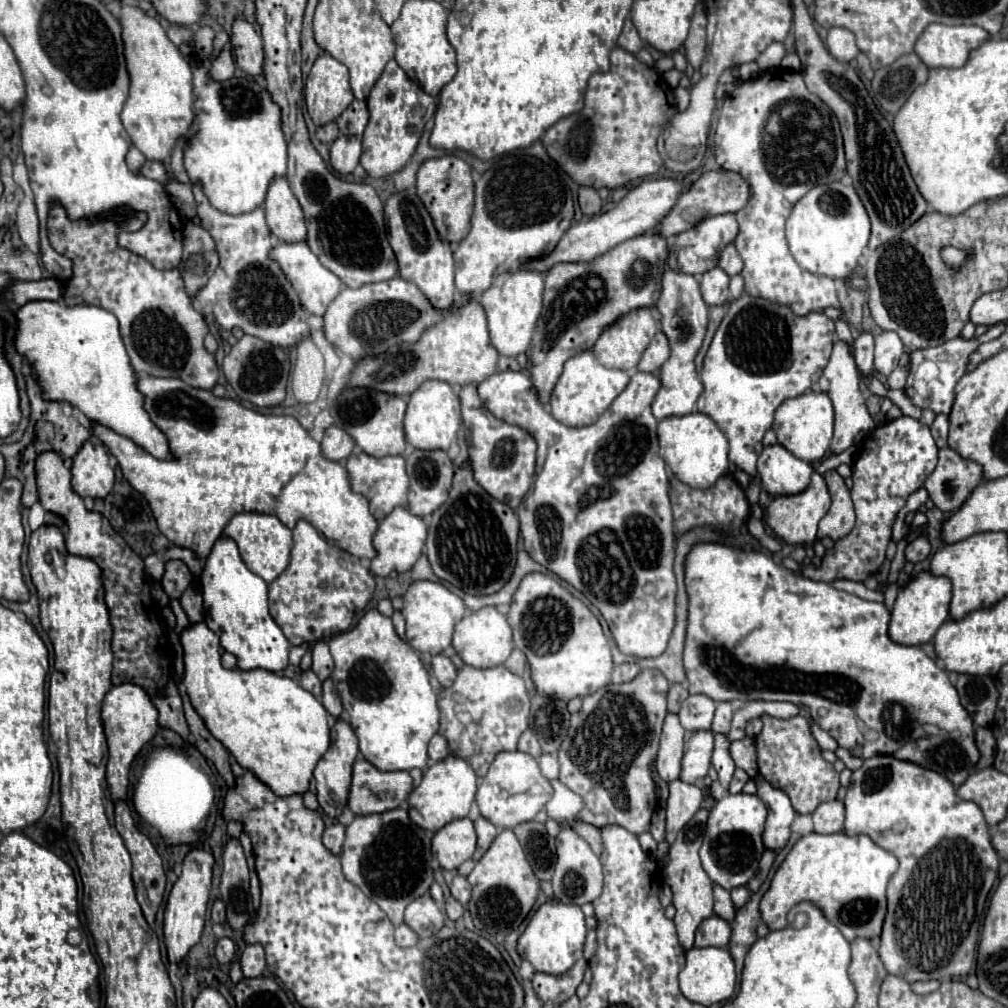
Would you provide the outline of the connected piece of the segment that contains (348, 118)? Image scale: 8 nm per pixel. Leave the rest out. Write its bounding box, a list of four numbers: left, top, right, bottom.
[337,99,369,137]

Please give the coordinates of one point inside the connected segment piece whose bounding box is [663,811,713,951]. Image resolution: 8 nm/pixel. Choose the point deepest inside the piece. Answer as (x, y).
(692, 896)

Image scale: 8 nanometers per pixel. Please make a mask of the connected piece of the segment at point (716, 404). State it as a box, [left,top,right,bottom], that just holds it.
[697,293,835,477]

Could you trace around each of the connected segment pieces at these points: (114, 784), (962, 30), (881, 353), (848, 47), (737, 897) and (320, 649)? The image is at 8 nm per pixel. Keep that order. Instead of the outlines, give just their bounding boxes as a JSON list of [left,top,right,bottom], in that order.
[[101,683,159,801],[915,23,989,67],[875,331,905,375],[825,27,859,63],[731,887,751,909],[313,641,333,681]]

